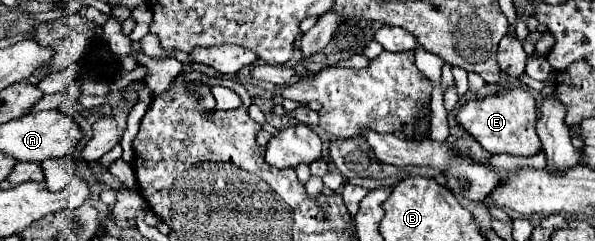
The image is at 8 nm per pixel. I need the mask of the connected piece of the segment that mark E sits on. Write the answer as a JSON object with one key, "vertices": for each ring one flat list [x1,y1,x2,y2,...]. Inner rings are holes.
{"vertices":[[515,87,507,93,487,95,485,99,467,101,457,115,457,121,489,151,489,153,509,153,509,155,537,155,541,151,541,141,535,133,537,123,537,103,529,91]]}

